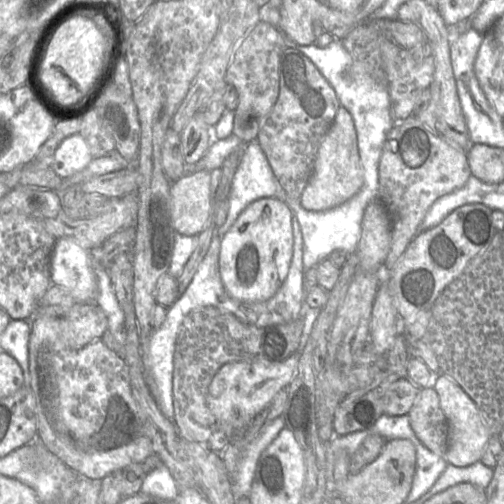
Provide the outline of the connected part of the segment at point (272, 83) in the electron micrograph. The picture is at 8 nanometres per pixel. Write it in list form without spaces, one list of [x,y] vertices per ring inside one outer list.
[[[260,21],[243,40],[236,50],[226,72],[226,82],[232,84],[238,92],[238,106],[235,110],[233,134],[245,143],[256,140],[266,116],[273,109],[279,96],[280,57],[286,49],[284,38],[278,27]]]

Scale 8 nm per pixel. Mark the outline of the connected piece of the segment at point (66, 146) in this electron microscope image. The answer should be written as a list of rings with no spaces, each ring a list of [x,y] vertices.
[[[77,133],[61,142],[54,154],[51,168],[59,177],[66,179],[81,172],[93,159],[86,140]]]

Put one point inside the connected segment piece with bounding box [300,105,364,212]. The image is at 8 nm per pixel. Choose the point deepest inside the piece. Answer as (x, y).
(337, 176)

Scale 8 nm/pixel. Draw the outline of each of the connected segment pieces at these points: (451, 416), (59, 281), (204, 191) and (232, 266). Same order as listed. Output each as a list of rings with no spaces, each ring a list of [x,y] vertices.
[[[445,374],[435,375],[431,386],[438,395],[440,407],[448,424],[448,445],[445,453],[447,463],[455,467],[466,467],[480,461],[489,440],[489,433],[476,404],[455,381]]]
[[[56,239],[50,259],[50,278],[53,285],[67,289],[78,302],[96,303],[97,280],[90,251],[73,239]]]
[[[189,166],[188,172],[172,182],[171,216],[176,233],[198,236],[211,215],[211,172]]]
[[[277,198],[251,203],[222,237],[219,267],[227,292],[242,302],[255,303],[275,295],[285,281],[292,262],[294,235],[292,210]]]

